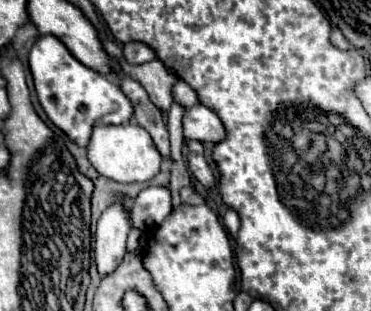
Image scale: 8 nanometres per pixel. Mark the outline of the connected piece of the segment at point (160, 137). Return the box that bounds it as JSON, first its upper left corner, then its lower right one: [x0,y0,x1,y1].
[116,70,170,158]

